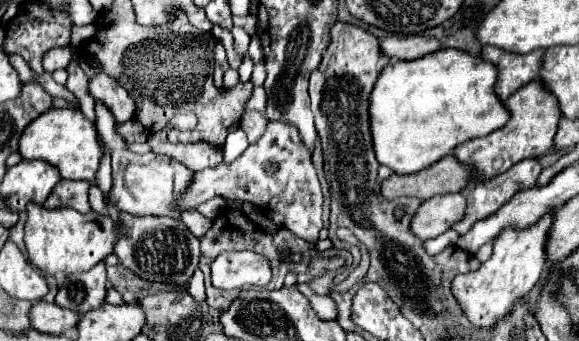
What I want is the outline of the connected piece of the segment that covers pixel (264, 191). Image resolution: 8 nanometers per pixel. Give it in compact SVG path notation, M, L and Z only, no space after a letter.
M270 122L266 126L264 136L248 146L244 154L232 162L230 166L218 164L216 168L206 168L194 174L190 180L190 188L178 196L174 208L182 208L182 212L214 198L234 198L240 202L254 204L264 216L272 218L282 228L292 230L302 240L316 244L322 230L322 190L312 166L312 158L308 148L302 144L298 130L290 128L282 122Z

